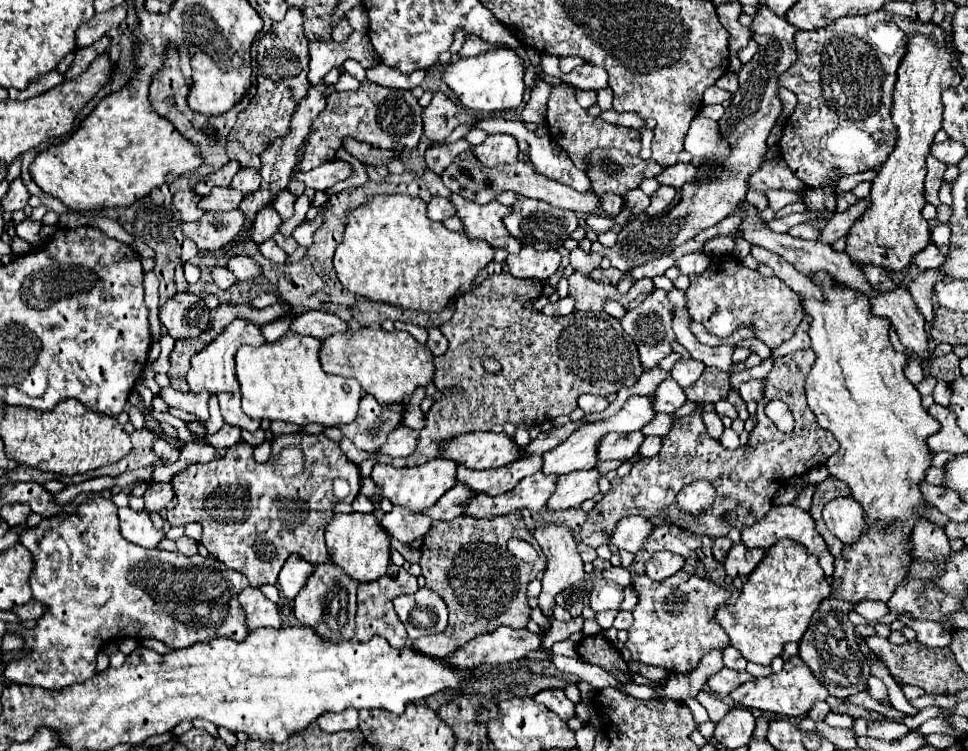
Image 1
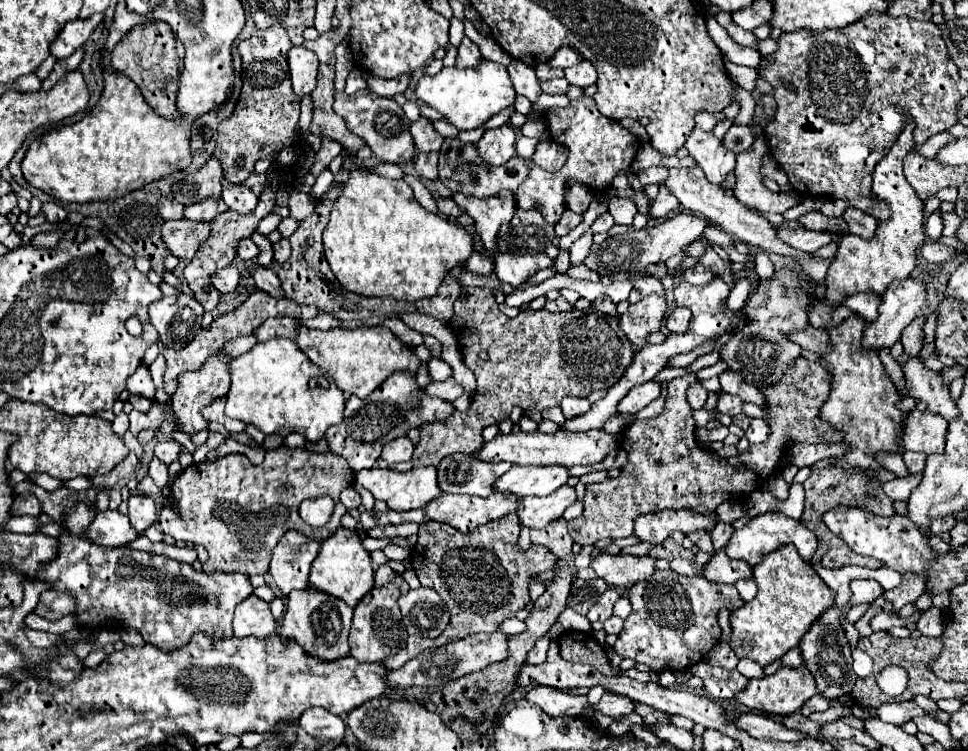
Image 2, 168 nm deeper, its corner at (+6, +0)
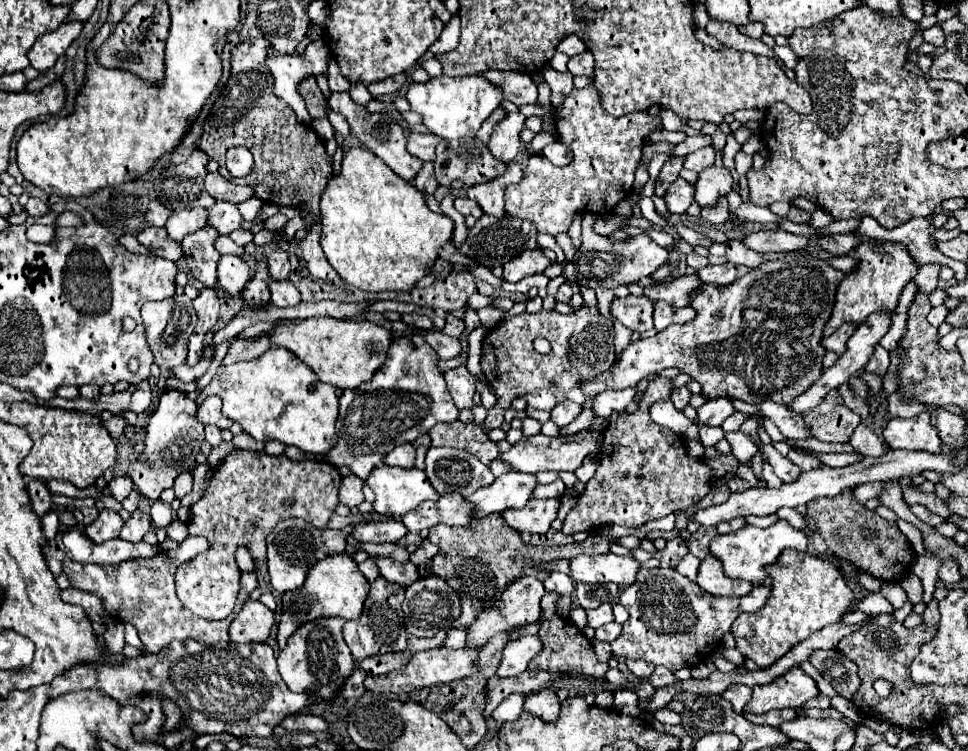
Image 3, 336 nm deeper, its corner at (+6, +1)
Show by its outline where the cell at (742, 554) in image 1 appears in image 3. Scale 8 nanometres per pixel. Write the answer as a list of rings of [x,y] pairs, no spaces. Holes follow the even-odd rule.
[[[707,556],[701,562],[697,584],[701,584],[705,592],[715,596],[745,596],[749,590],[753,590],[753,584],[749,584],[749,580],[729,580],[715,556]]]

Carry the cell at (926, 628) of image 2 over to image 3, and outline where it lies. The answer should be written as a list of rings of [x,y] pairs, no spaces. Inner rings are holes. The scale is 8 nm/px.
[[[931,600],[931,602],[927,604],[925,612],[923,612],[923,624],[937,628],[939,618],[941,618],[941,616],[939,616],[939,608],[937,608],[937,600]]]

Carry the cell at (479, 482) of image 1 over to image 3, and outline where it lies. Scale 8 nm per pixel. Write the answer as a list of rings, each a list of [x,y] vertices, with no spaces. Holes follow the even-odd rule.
[[[429,448],[425,456],[425,474],[439,494],[459,492],[471,496],[481,486],[495,480],[477,456],[459,448]]]

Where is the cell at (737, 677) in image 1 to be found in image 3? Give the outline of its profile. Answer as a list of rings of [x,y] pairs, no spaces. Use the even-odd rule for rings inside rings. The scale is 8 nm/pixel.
[[[731,684],[721,696],[729,700],[737,712],[743,712],[745,704],[751,700],[751,688],[745,684]]]

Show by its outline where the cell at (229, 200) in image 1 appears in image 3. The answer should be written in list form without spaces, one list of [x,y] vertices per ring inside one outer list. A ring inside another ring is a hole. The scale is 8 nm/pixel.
[[[193,208],[193,210],[181,210],[173,212],[165,224],[167,234],[173,240],[183,240],[183,236],[193,234],[195,230],[203,228],[207,224],[207,210],[205,208]]]

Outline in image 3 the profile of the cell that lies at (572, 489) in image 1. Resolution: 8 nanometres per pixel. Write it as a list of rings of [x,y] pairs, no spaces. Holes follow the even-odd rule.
[[[533,498],[529,500],[529,504],[521,510],[509,508],[503,512],[505,522],[519,530],[519,532],[531,532],[531,534],[545,534],[551,526],[551,522],[557,518],[557,510],[561,506],[559,498],[547,498],[547,500],[539,500]]]

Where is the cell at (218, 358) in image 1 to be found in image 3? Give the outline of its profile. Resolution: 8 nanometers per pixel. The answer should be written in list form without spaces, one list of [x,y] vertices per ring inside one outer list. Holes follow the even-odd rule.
[[[163,392],[159,398],[159,406],[153,412],[151,420],[147,422],[147,436],[145,436],[145,454],[153,462],[153,468],[147,468],[139,462],[135,462],[129,468],[129,476],[135,482],[135,490],[139,490],[143,496],[157,500],[159,494],[165,488],[171,488],[177,474],[183,470],[189,470],[189,466],[195,462],[195,456],[199,454],[199,448],[205,440],[203,436],[203,424],[197,420],[197,402],[187,398],[183,392]]]

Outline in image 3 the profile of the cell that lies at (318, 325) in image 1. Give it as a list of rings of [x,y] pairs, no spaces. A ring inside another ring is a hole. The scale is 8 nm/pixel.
[[[269,334],[259,336],[259,340],[249,340],[249,338],[237,338],[233,340],[233,344],[229,346],[227,356],[223,358],[223,364],[233,364],[239,360],[251,360],[257,358],[259,354],[263,354],[263,350],[267,346],[273,346],[273,342],[269,342]]]

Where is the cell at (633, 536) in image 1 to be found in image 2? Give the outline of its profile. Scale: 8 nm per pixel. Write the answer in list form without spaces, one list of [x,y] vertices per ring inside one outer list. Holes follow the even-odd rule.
[[[669,509],[669,511],[657,511],[637,517],[633,535],[639,537],[641,541],[657,545],[663,543],[667,537],[671,537],[673,531],[681,531],[687,535],[699,529],[711,531],[715,525],[717,525],[717,513],[701,515],[701,513],[693,513],[691,509],[677,509],[677,511]]]

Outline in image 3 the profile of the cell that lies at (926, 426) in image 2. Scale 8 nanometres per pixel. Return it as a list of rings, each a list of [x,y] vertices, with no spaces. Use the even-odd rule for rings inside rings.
[[[927,412],[915,418],[891,418],[883,436],[889,448],[925,450],[933,454],[941,452],[941,438],[937,436],[937,428],[933,428]]]

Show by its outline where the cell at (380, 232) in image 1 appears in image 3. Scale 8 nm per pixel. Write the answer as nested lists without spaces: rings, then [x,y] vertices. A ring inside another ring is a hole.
[[[349,148],[341,162],[341,176],[327,182],[321,194],[321,226],[321,248],[329,264],[347,284],[365,292],[407,292],[415,288],[415,284],[431,272],[439,250],[453,236],[453,220],[445,214],[431,212],[411,182],[397,178],[385,162],[365,148]]]

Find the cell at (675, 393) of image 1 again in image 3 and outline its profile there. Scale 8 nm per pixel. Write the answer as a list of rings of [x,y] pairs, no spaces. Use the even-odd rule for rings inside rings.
[[[623,388],[623,390],[605,390],[601,392],[595,402],[593,402],[593,410],[595,416],[601,418],[609,418],[613,412],[621,412],[625,410],[637,396],[637,388]]]

